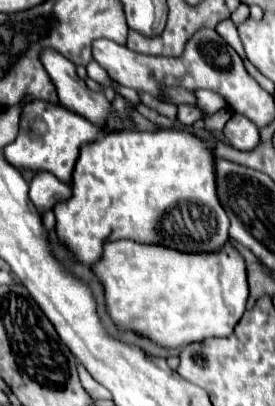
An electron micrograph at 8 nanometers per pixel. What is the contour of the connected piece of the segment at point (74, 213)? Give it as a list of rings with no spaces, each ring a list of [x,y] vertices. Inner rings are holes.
[[[120,130],[110,132],[104,140],[86,144],[80,150],[80,158],[72,176],[72,198],[54,206],[56,232],[70,252],[82,264],[96,264],[102,256],[106,240],[134,240],[142,244],[160,244],[180,252],[216,252],[228,240],[228,216],[216,196],[216,156],[208,140],[182,130]]]

